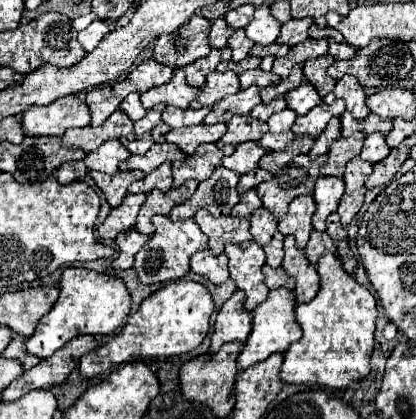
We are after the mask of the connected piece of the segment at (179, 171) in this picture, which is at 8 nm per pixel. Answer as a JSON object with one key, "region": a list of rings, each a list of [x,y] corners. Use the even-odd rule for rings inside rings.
{"region":[[[218,144],[198,146],[192,156],[186,156],[184,160],[172,162],[174,186],[182,186],[186,180],[202,182],[202,180],[210,178],[210,174],[220,166],[224,156],[226,156],[226,152]]]}

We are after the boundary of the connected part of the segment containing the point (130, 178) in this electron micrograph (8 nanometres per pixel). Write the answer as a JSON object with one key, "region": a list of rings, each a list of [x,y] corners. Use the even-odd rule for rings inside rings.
{"region":[[[132,170],[132,172],[118,172],[114,176],[108,176],[104,172],[90,172],[90,178],[94,180],[94,184],[104,192],[104,196],[108,198],[108,204],[114,208],[114,206],[120,206],[124,202],[124,196],[126,196],[126,188],[134,182],[134,180],[140,180],[144,178],[144,174],[140,170]]]}

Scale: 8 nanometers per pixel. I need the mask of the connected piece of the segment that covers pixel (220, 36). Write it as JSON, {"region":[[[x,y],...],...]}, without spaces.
{"region":[[[224,18],[214,20],[212,30],[210,30],[210,46],[212,48],[224,48],[232,34],[234,34],[234,28],[228,26],[228,22]]]}

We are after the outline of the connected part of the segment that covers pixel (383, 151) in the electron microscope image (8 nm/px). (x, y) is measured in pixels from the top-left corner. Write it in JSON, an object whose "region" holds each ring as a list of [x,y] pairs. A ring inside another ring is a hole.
{"region":[[[370,134],[370,136],[366,136],[362,152],[360,152],[362,160],[370,160],[372,164],[376,164],[378,160],[384,160],[388,154],[390,154],[390,148],[386,144],[384,134]]]}

